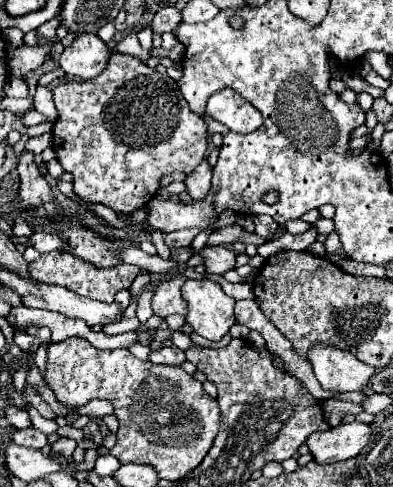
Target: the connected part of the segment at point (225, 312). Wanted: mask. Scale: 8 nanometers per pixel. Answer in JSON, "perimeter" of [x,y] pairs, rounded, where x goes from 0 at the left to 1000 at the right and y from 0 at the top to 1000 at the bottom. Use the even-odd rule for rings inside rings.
{"perimeter":[[[476,575],[466,583],[466,612],[481,624],[476,661],[491,669],[491,682],[557,702],[598,657],[598,616],[578,608],[552,579],[537,575]]]}

